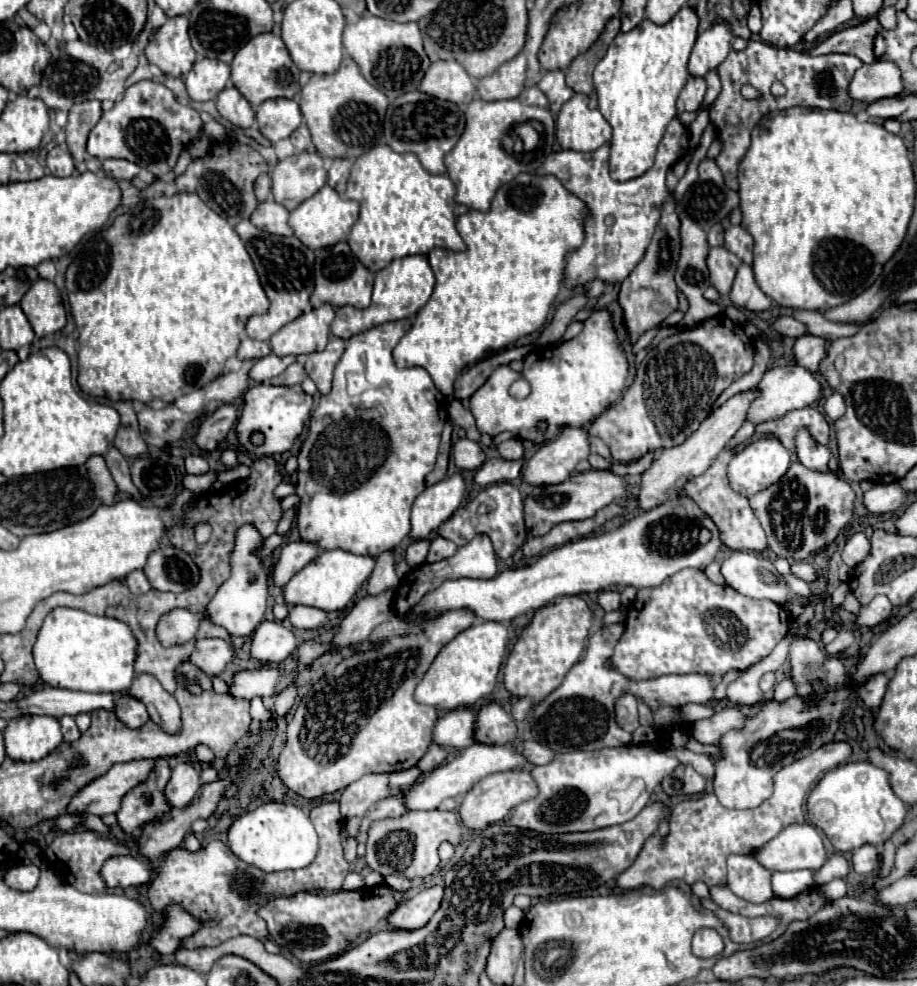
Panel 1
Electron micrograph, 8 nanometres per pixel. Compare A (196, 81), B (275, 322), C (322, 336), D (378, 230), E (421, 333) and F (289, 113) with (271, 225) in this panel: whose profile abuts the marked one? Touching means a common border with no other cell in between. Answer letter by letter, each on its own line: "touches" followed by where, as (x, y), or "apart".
A: apart
B: touches (268, 232)
C: apart
D: apart
E: apart
F: apart

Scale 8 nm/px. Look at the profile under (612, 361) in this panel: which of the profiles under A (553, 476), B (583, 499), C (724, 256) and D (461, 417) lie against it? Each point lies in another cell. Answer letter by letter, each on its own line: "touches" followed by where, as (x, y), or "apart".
A: touches (560, 431)
B: apart
C: apart
D: touches (474, 420)

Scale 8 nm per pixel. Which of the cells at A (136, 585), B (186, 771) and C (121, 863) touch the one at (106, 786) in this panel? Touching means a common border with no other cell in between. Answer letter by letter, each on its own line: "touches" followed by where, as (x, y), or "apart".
A: apart
B: apart
C: apart

